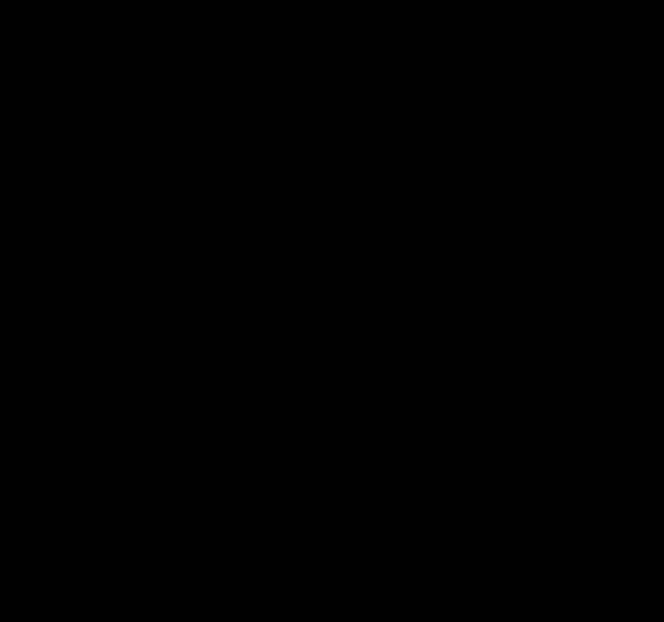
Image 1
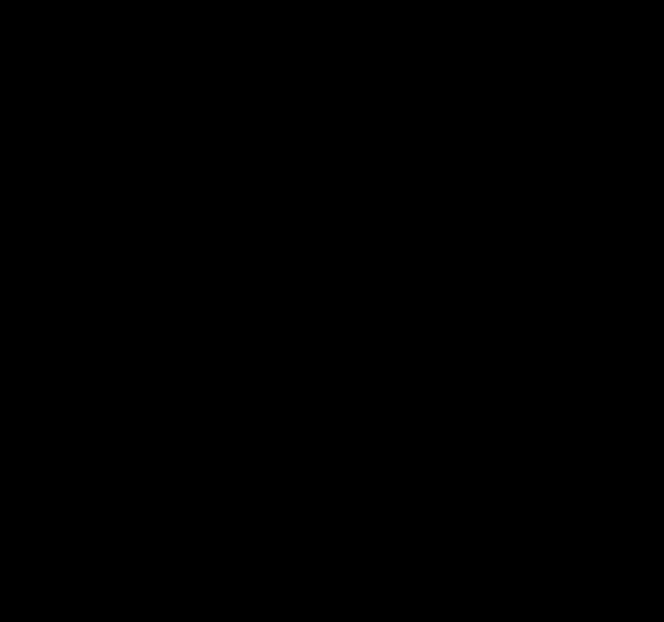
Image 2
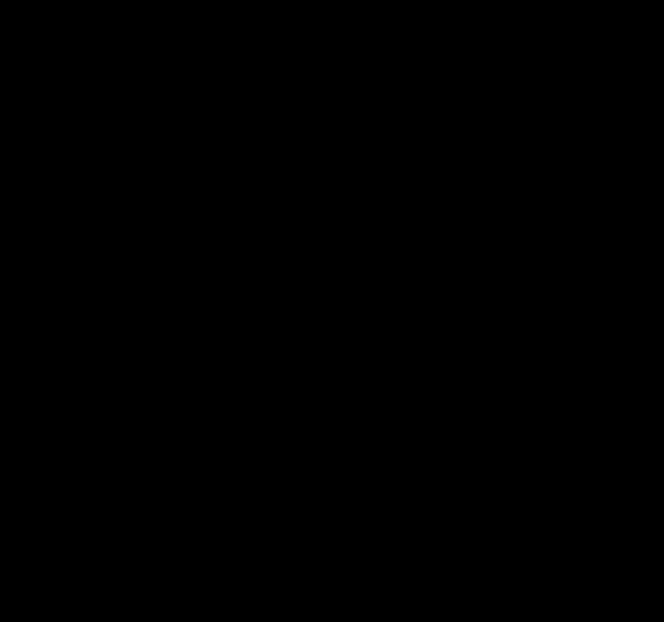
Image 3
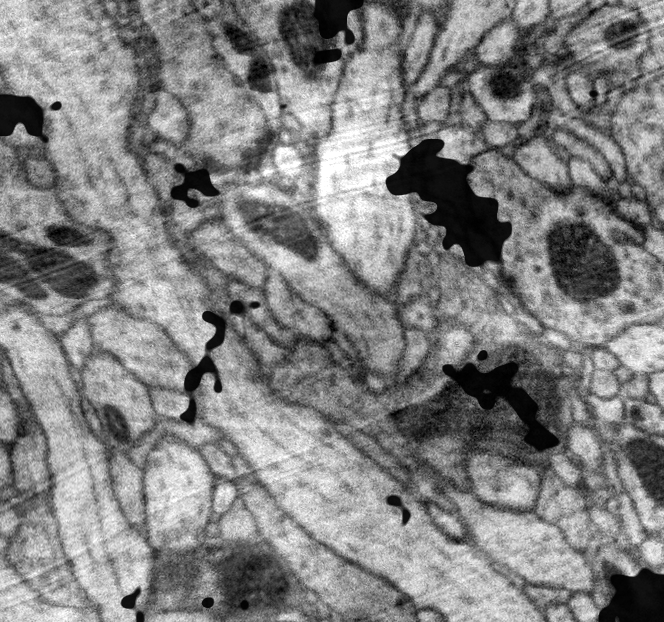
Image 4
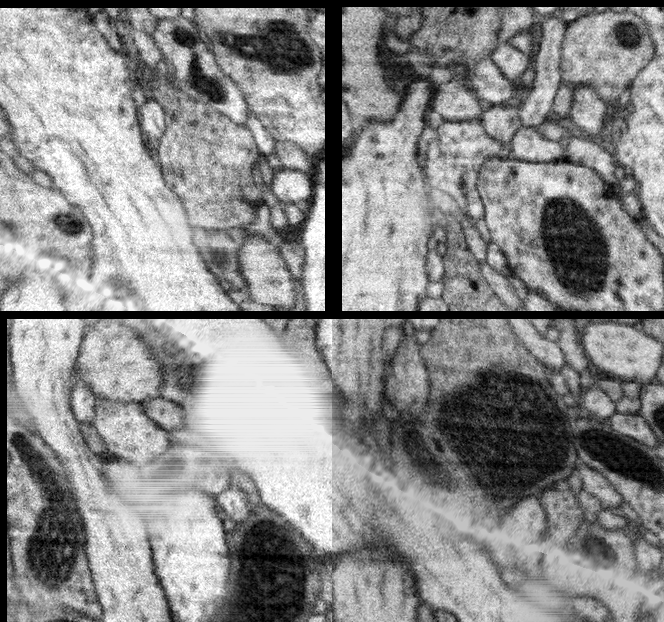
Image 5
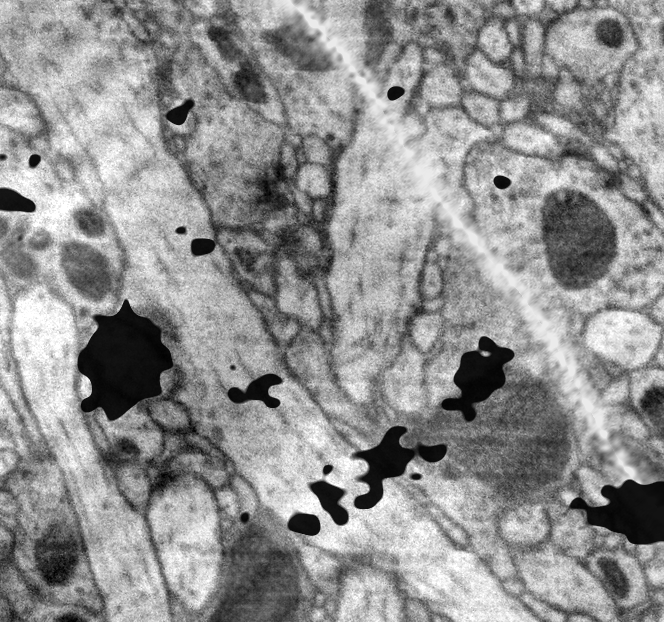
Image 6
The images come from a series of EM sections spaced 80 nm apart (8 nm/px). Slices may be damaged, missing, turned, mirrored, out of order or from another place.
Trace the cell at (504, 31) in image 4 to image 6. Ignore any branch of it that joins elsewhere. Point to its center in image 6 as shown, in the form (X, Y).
(494, 39)

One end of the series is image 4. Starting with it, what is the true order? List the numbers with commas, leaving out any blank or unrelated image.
4, 6, 5

